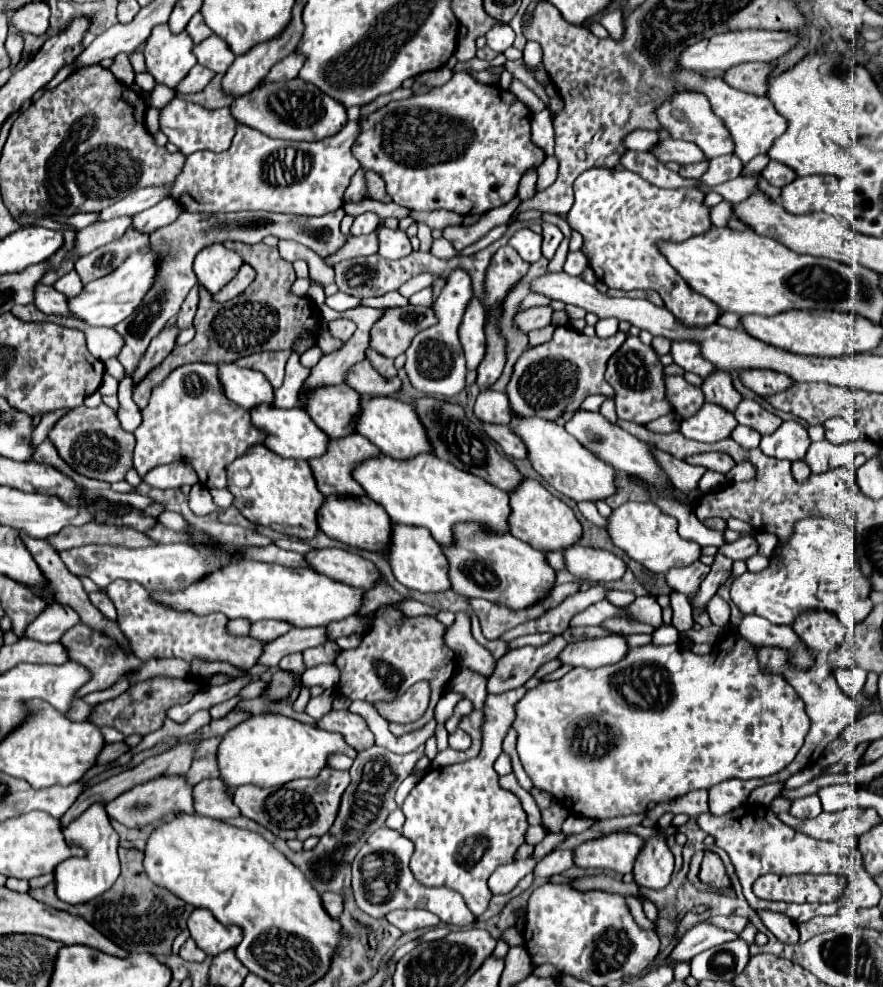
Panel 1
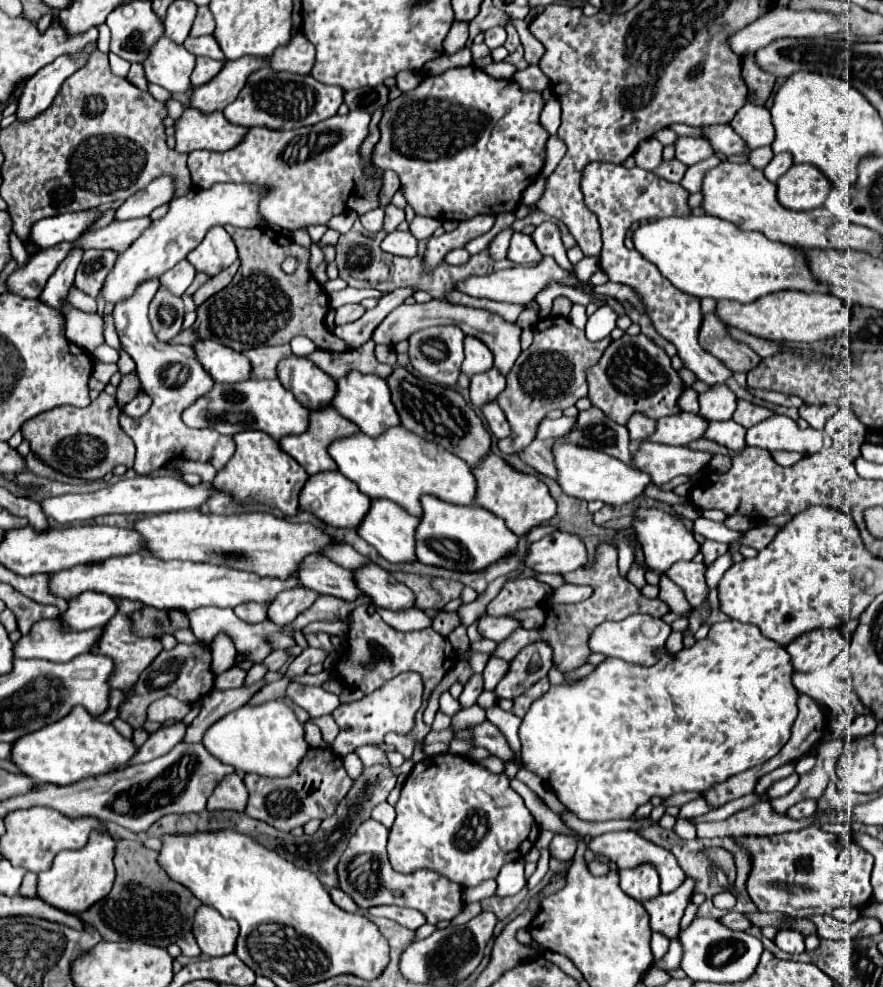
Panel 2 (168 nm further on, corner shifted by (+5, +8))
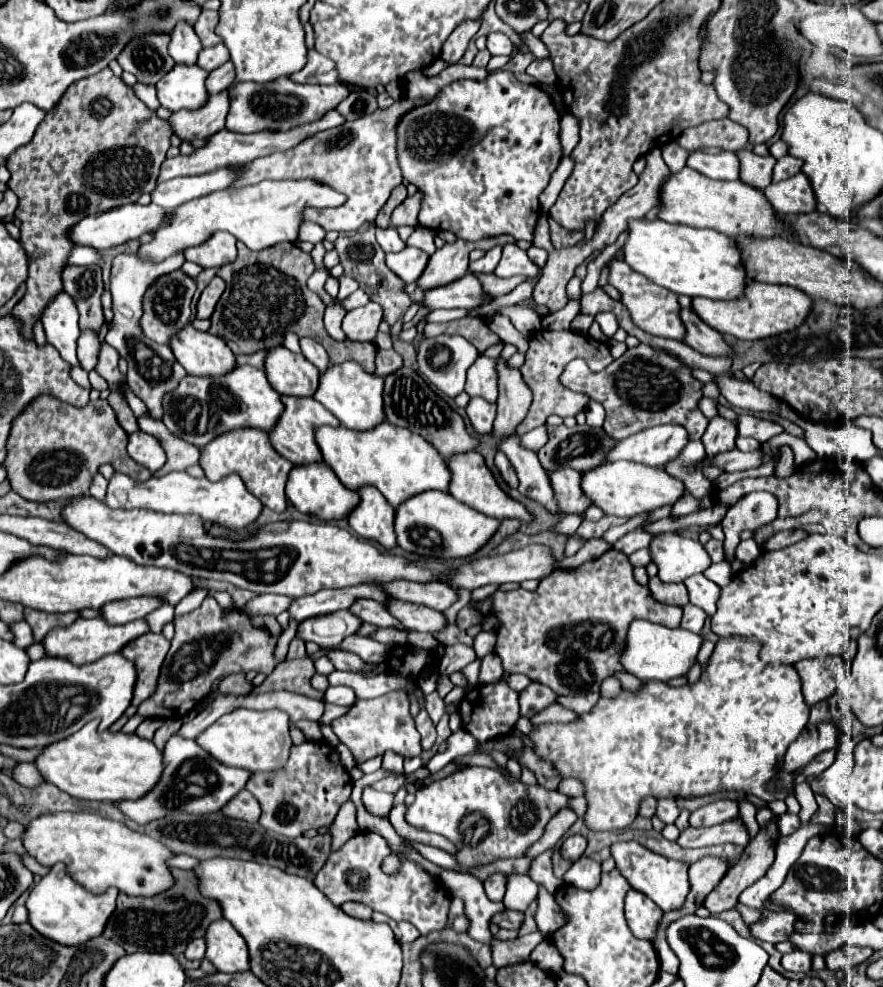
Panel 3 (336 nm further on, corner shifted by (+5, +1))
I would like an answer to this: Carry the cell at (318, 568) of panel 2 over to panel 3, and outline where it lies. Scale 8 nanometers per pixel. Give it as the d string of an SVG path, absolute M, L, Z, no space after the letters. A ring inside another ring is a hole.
M359 599L357 603L353 603L351 611L361 617L365 623L371 623L371 625L377 625L377 627L393 627L393 629L399 629L403 631L405 627L387 611L385 605L379 605L377 601L371 601L371 599Z

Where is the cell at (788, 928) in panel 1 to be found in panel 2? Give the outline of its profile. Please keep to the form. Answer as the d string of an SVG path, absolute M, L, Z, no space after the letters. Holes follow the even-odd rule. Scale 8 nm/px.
M791 928L779 930L773 942L775 942L781 950L785 950L785 952L789 952L789 954L801 954L801 952L805 950L803 934L797 932L797 930L791 930Z

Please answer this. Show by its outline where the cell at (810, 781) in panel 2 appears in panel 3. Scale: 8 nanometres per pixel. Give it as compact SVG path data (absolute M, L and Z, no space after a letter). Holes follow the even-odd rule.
M775 819L767 829L761 829L759 831L759 835L745 847L741 859L729 869L729 873L721 879L721 883L707 895L707 899L705 899L703 905L711 911L711 915L717 915L717 913L723 913L723 911L733 909L737 905L737 901L739 901L739 895L749 885L753 885L757 879L761 879L765 875L765 871L769 869L769 865L775 859L775 845L771 845L771 843L777 843L777 839L779 839L779 833L777 833L777 819Z

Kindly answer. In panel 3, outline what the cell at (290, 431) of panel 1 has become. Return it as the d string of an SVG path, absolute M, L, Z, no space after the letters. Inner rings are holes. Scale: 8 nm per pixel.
M235 365L235 369L223 377L183 377L183 381L163 397L161 421L175 437L201 447L207 441L239 427L271 431L281 413L281 397L267 385L265 373L251 365Z

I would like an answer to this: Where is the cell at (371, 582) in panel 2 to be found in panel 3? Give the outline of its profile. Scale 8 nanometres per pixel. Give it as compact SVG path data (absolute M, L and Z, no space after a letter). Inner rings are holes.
M391 599L387 609L393 613L393 617L399 617L399 621L409 631L421 631L421 633L435 635L447 627L445 615L441 611L429 609L425 605L415 605L415 603Z

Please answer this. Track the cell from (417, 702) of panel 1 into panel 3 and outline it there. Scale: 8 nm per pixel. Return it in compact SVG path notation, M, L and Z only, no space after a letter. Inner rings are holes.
M403 691L385 693L367 701L357 701L345 715L337 717L331 727L339 741L349 747L355 761L359 763L383 755L385 751L395 751L403 757L417 757L421 753L419 733L413 725L413 717L409 715L409 699Z

